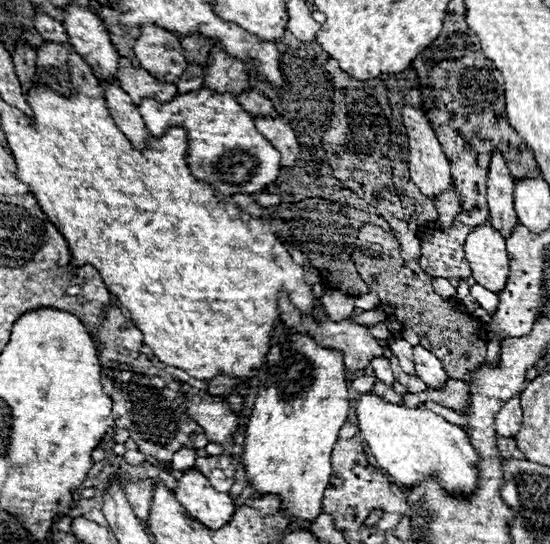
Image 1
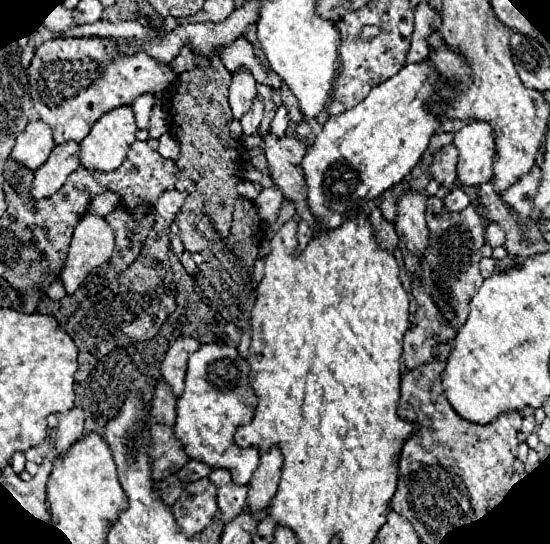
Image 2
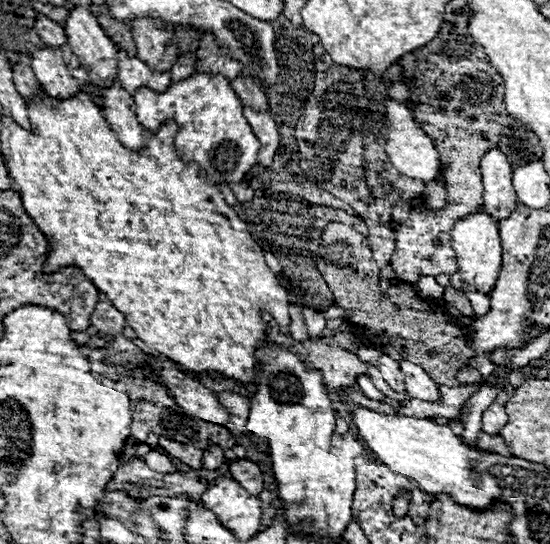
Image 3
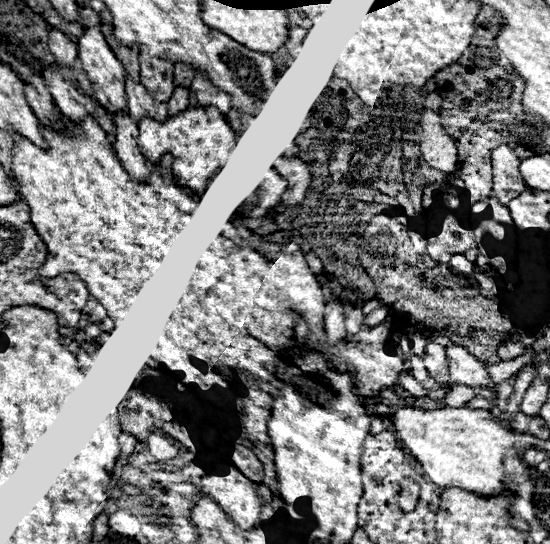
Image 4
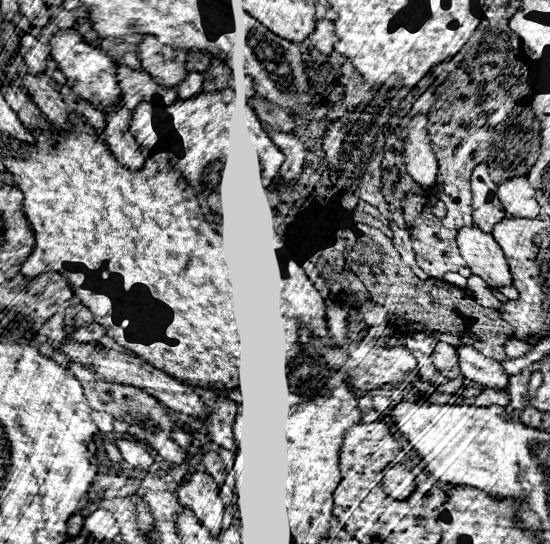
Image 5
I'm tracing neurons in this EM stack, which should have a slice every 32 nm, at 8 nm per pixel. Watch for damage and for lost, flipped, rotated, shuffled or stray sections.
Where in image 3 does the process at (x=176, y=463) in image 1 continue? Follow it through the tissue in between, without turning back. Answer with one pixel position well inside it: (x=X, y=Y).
(x=214, y=457)

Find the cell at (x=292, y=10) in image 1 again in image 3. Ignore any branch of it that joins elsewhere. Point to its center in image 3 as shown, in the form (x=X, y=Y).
(x=293, y=9)

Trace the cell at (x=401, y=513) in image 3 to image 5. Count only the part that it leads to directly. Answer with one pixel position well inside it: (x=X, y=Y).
(x=399, y=482)

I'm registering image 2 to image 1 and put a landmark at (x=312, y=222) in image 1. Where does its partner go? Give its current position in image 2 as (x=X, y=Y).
(x=225, y=287)

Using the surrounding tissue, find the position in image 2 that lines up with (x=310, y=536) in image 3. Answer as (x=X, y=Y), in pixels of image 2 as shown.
(x=450, y=78)

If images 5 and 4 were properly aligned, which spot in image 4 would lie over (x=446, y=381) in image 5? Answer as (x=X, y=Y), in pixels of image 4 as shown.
(x=438, y=387)

